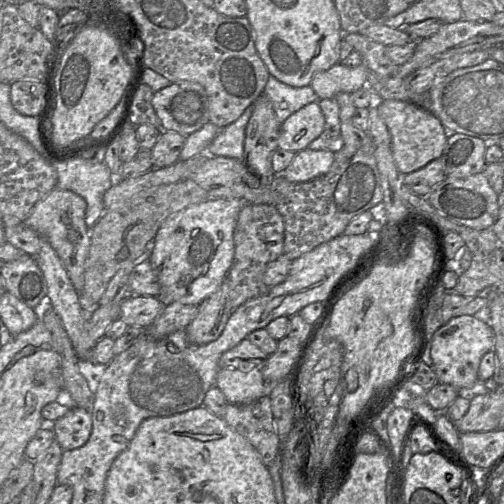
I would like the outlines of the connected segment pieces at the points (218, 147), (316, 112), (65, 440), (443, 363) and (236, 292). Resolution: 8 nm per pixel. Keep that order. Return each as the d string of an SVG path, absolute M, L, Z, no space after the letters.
M253 104L248 106L235 122L224 128L209 122L186 136L179 161L186 161L195 155L214 155L244 160L245 130L252 111Z
M312 102L291 114L280 127L278 147L299 152L323 132L325 118L318 102Z
M72 405L71 410L51 424L52 431L63 451L83 446L92 432L92 413L88 408Z
M474 315L452 318L431 338L430 355L438 383L453 386L459 392L469 392L478 382L478 370L483 356L494 349L494 334L490 326Z
M244 204L234 231L235 253L228 272L229 298L233 311L246 301L266 295L270 287L264 281L268 263L284 254L284 220L274 205Z

